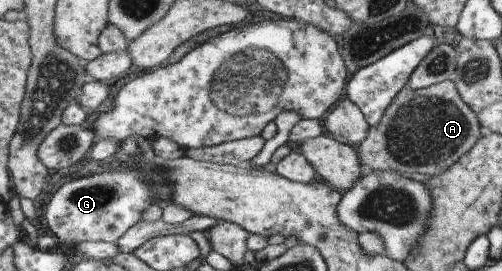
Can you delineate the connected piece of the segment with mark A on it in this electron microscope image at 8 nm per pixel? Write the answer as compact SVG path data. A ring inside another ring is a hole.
M452 80L442 81L423 89L412 90L404 86L385 108L380 122L375 127L367 127L364 140L361 140L354 148L357 151L359 164L364 164L373 171L394 171L399 174L421 174L431 177L440 174L458 161L474 146L483 131L474 112L462 102Z

